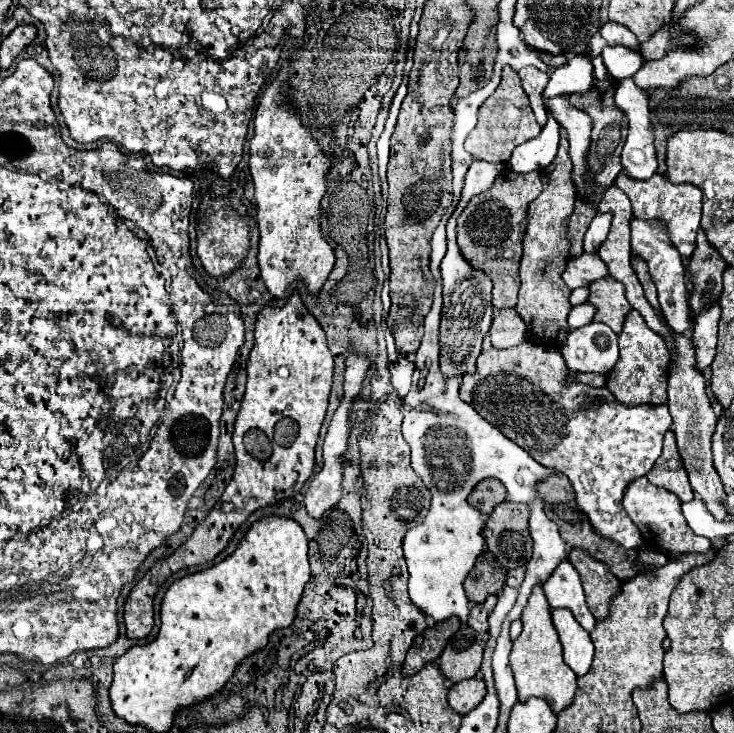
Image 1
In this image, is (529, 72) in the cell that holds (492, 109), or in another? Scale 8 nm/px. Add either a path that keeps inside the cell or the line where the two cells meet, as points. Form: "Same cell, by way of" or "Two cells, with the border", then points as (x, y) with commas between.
Two cells, with the border (518, 71), (523, 88), (525, 89), (527, 96), (529, 97), (531, 108), (535, 113), (535, 118), (542, 127)

